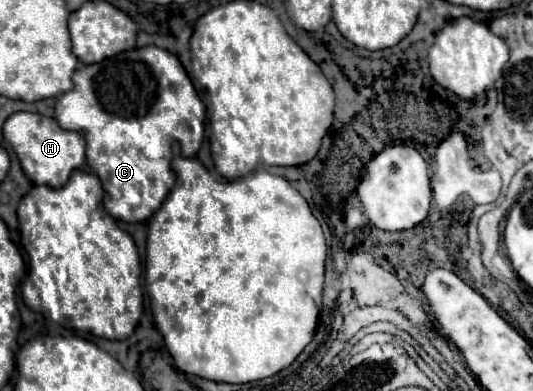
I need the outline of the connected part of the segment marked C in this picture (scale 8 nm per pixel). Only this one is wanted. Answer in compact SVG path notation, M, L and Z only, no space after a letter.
M155 45L131 49L101 63L81 65L73 73L73 83L73 91L63 93L57 101L55 119L63 129L77 131L85 137L87 163L107 191L107 213L113 219L125 223L147 221L161 207L167 193L175 185L177 175L171 167L173 147L179 145L183 157L195 157L195 153L199 151L199 141L203 141L205 133L203 101L199 99L181 61L173 53Z

